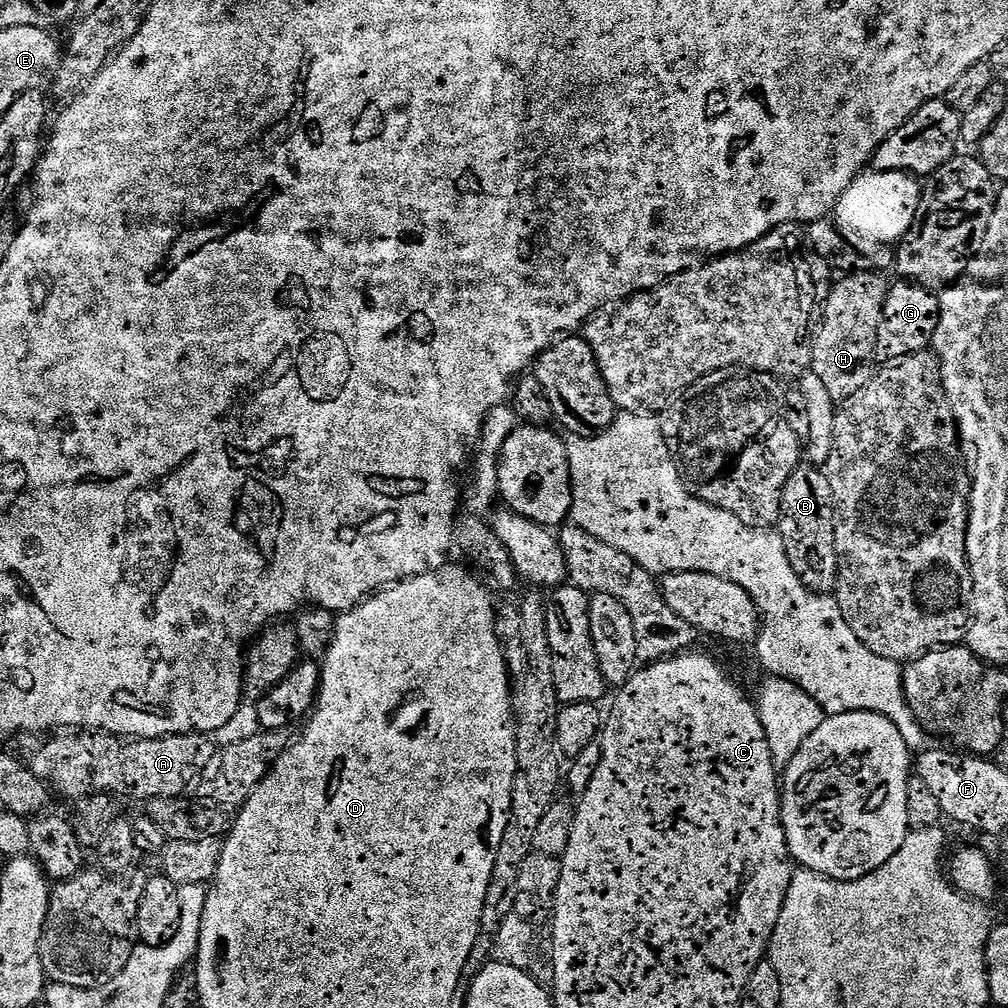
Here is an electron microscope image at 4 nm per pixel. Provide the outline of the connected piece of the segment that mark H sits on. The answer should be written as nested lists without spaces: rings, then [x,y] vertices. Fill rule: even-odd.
[[[888,272],[847,273],[833,286],[828,301],[827,296],[823,301],[818,323],[810,336],[812,349],[810,372],[826,386],[832,400],[837,402],[851,400],[854,394],[858,394],[867,386],[874,375],[872,364],[874,365],[876,360],[878,322],[882,322],[882,306],[886,302],[886,294],[890,287],[888,278],[890,278]]]

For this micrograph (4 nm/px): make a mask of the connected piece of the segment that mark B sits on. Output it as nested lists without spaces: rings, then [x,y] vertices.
[[[807,462],[790,474],[782,490],[780,503],[780,522],[778,531],[786,546],[786,558],[794,566],[794,574],[802,580],[812,592],[831,593],[836,586],[838,574],[838,554],[834,542],[836,529],[836,510],[830,494],[830,482],[826,474],[817,465]]]

